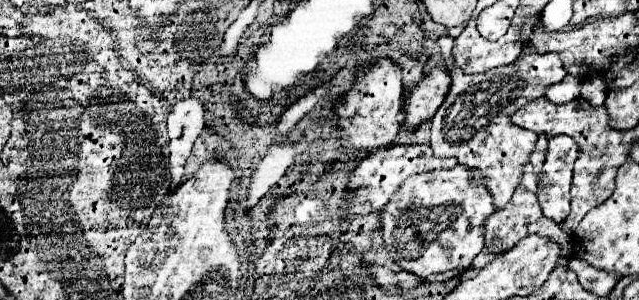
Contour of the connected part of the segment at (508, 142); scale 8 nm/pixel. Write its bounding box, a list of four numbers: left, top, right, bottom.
[430,53,568,209]

